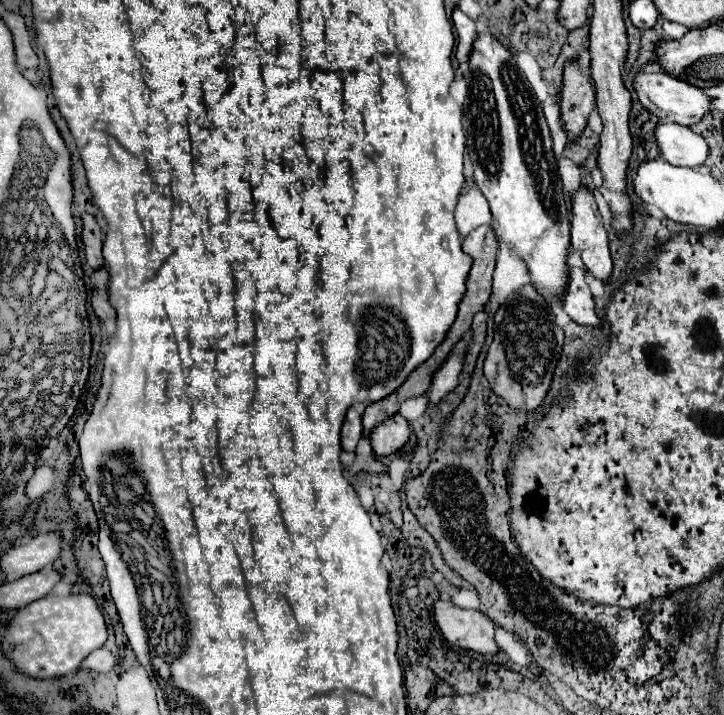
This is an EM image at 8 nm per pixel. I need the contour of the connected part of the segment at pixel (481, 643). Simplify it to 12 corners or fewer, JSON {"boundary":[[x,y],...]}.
{"boundary":[[444,598],[434,618],[450,644],[492,658],[500,652],[486,614]]}

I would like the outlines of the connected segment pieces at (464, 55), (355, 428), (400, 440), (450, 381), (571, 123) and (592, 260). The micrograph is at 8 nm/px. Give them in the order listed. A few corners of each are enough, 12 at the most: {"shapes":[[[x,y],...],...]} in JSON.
{"shapes":[[[462,10],[452,14],[458,32],[456,58],[468,62],[478,38],[474,20]],[[352,406],[342,426],[342,448],[354,452],[362,412]],[[394,414],[370,432],[378,456],[398,452],[410,438],[410,424]],[[464,352],[452,356],[432,380],[430,404],[458,386]],[[576,58],[564,66],[560,106],[568,138],[596,108],[594,84]],[[588,188],[572,200],[572,248],[608,282],[608,232]]]}

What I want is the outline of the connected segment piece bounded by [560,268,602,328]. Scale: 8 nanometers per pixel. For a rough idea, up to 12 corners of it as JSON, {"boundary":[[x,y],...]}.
{"boundary":[[572,268],[572,284],[560,306],[576,324],[600,328],[602,318],[584,274]]}

